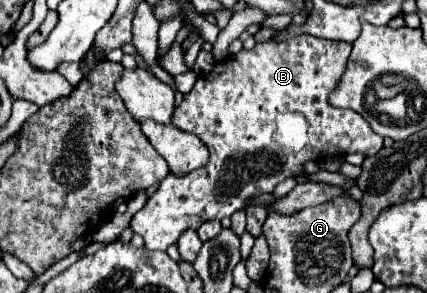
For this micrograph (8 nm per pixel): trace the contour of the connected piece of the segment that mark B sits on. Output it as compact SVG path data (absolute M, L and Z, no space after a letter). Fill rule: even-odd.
M297 35L279 43L257 43L251 51L241 49L239 53L229 55L225 61L215 63L209 73L199 75L191 93L187 93L181 105L175 109L173 125L185 133L197 135L209 149L209 161L201 169L195 169L183 177L169 173L161 181L159 189L149 197L145 207L131 219L131 229L145 239L145 247L167 251L169 245L175 245L179 241L183 231L197 231L199 225L203 225L205 221L221 221L223 217L231 217L235 211L245 209L249 199L271 193L275 185L279 185L287 177L301 175L307 161L319 161L327 155L343 157L357 151L363 155L375 155L383 147L383 137L373 133L373 129L359 113L335 109L327 103L327 93L337 87L349 53L351 43ZM285 113L301 113L309 125L309 141L297 153L279 143L279 117Z

